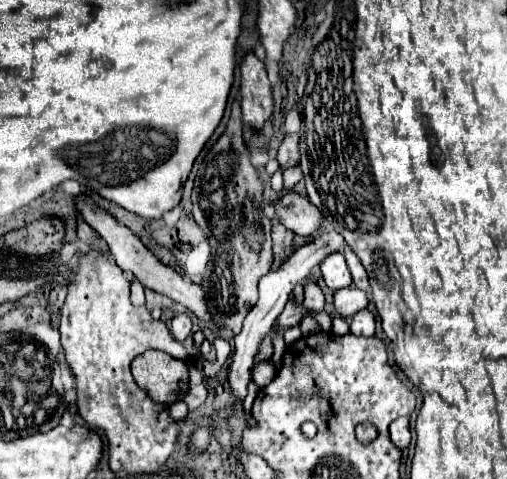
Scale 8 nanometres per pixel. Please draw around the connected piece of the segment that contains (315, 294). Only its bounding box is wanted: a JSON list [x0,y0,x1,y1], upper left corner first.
[304,278,324,310]

